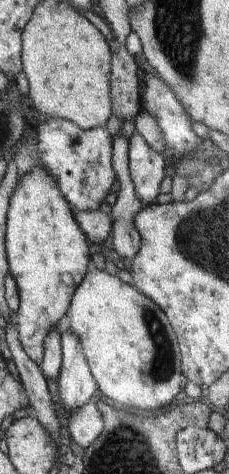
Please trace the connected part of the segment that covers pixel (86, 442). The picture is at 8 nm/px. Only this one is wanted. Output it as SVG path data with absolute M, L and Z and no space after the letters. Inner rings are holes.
M95 399L89 400L79 410L69 412L68 430L71 439L84 451L99 438L105 428L103 417L96 407Z

